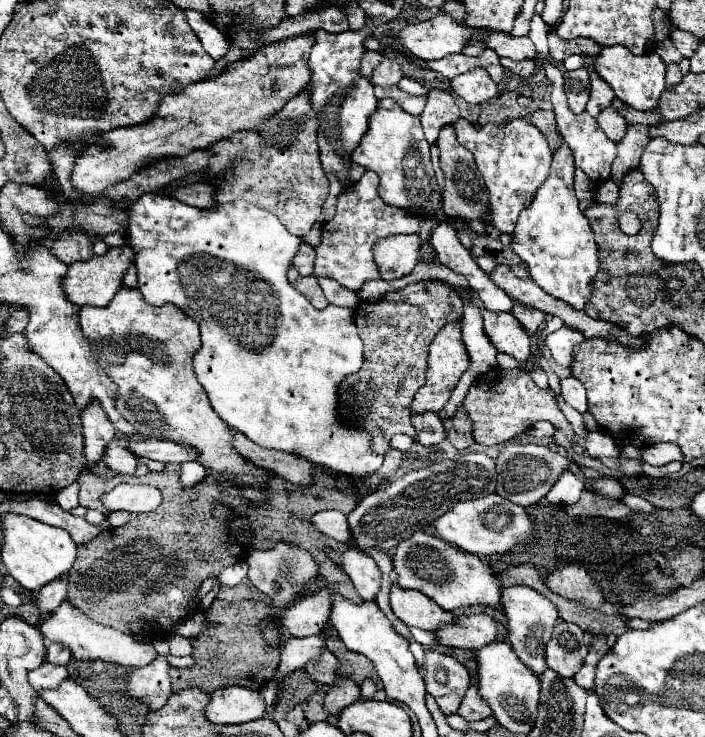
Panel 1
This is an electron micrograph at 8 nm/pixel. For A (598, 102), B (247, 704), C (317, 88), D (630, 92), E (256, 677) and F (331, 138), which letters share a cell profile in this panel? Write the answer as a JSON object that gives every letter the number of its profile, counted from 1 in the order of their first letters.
{"A":1,"B":2,"C":3,"D":4,"E":5,"F":3}

